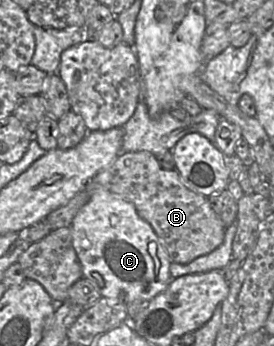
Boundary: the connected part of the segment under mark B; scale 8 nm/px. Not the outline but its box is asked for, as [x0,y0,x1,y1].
[42,151,226,264]

